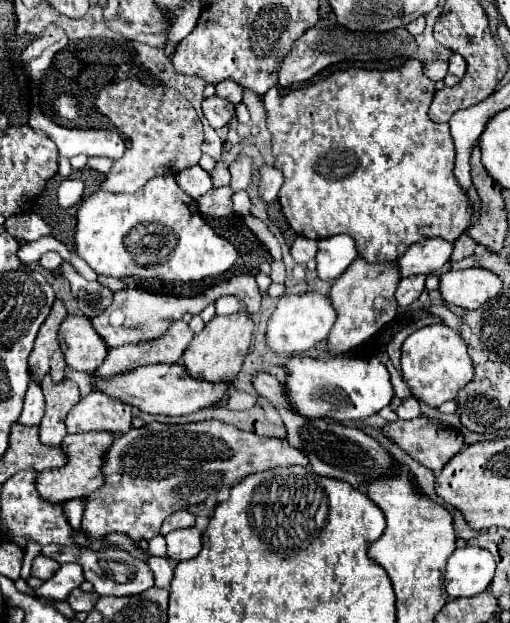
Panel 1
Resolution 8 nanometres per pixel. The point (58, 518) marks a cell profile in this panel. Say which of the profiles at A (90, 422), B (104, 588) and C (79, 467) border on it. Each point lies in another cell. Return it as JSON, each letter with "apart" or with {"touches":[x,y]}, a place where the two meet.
{"A":"apart","B":{"touches":[59,544]},"C":{"touches":[40,496]}}

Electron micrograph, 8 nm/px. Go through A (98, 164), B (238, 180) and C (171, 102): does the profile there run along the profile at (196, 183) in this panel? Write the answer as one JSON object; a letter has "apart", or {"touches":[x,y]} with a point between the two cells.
{"A":"apart","B":"apart","C":{"touches":[184,168]}}

